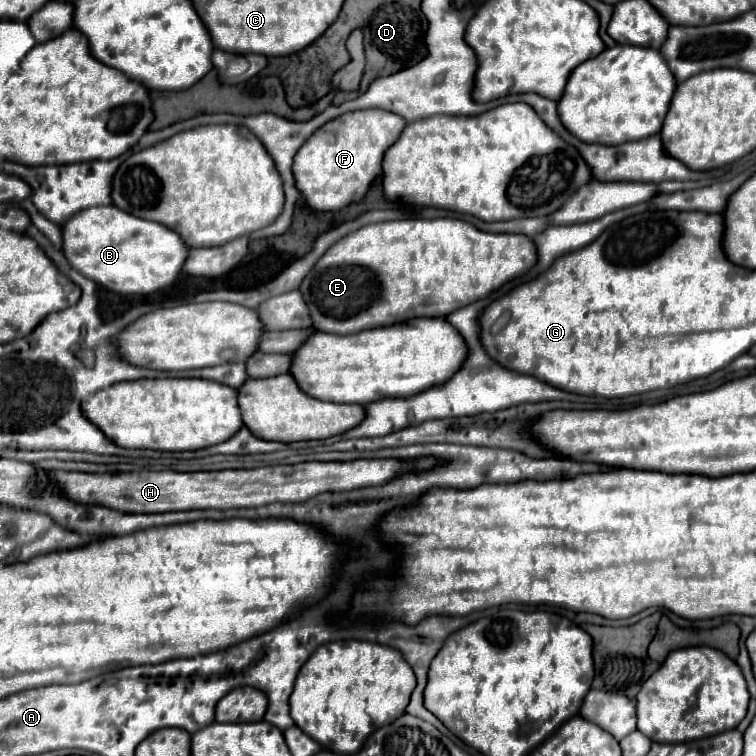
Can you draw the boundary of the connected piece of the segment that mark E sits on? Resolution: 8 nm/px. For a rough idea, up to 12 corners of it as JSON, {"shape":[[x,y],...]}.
{"shape":[[461,219],[365,225],[301,281],[313,329],[445,317],[537,261]]}

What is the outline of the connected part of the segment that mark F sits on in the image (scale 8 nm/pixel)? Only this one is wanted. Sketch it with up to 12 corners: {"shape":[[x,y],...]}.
{"shape":[[345,113],[297,151],[313,211],[365,197],[405,119]]}

